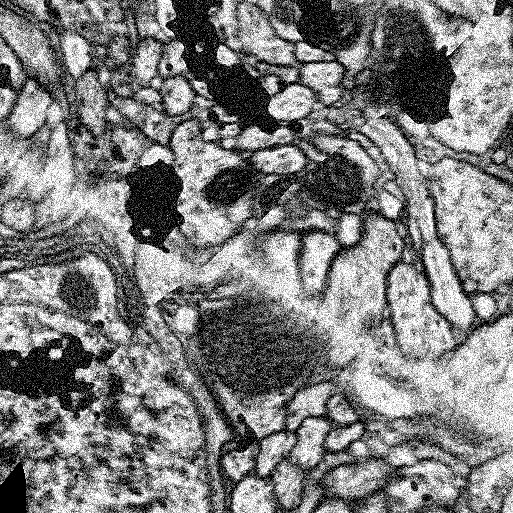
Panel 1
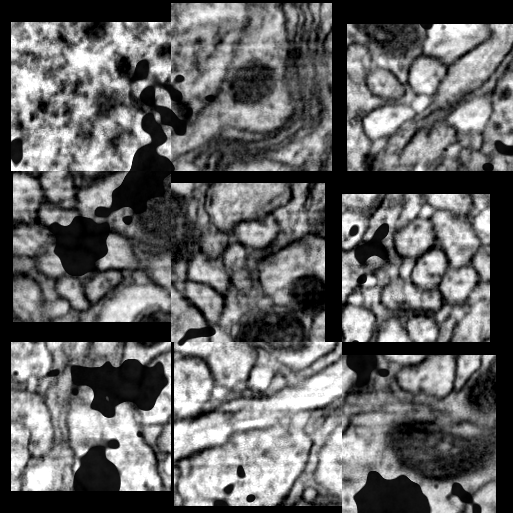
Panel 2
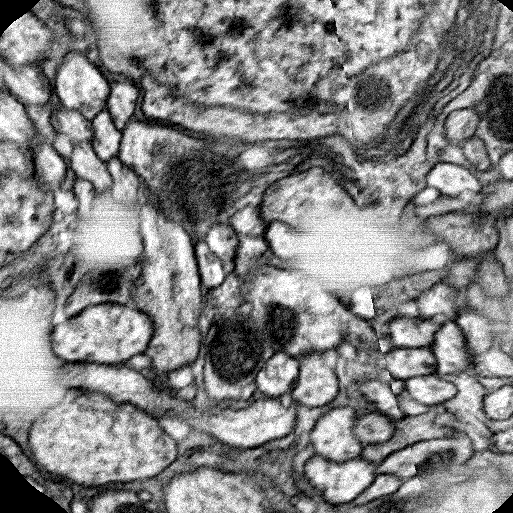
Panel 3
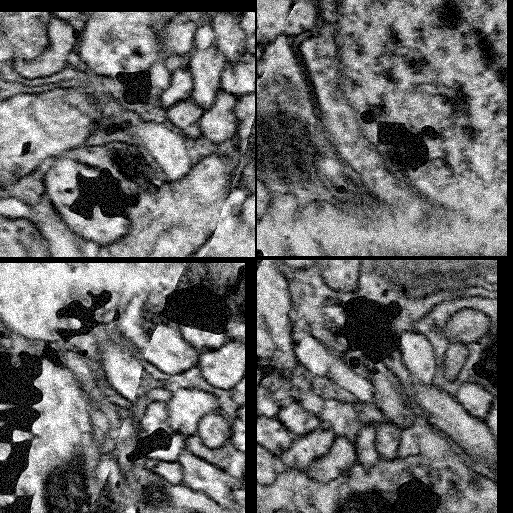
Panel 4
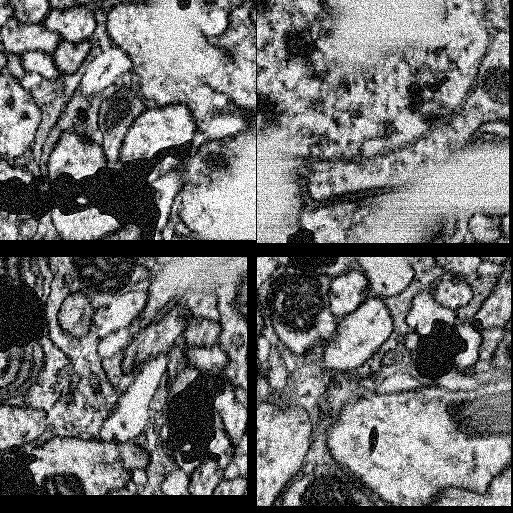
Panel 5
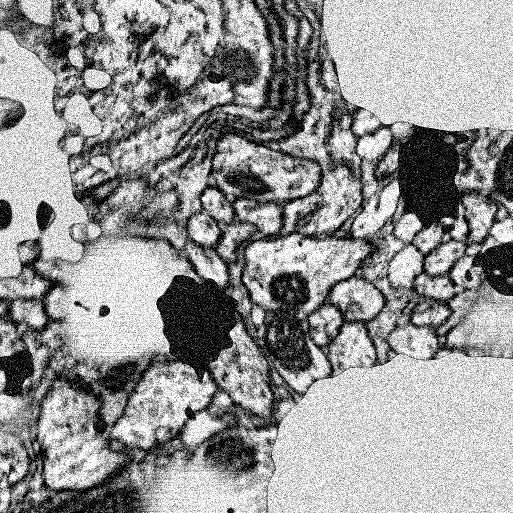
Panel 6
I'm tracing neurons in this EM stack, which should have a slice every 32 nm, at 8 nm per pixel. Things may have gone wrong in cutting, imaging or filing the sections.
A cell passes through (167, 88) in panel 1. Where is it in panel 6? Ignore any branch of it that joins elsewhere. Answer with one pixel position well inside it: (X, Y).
(429, 239)

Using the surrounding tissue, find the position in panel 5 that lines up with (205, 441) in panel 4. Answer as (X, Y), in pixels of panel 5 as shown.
(463, 301)

